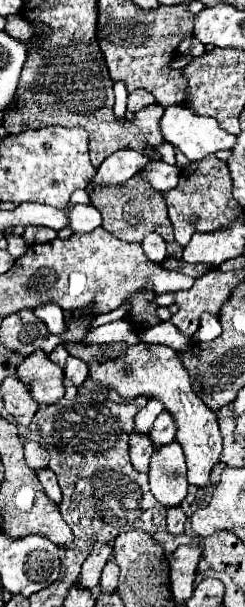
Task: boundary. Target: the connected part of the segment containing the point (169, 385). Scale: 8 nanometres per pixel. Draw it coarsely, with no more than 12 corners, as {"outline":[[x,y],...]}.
{"outline":[[128,344],[88,362],[90,378],[124,400],[164,404],[206,486],[222,452],[216,414],[192,392],[168,346]]}

